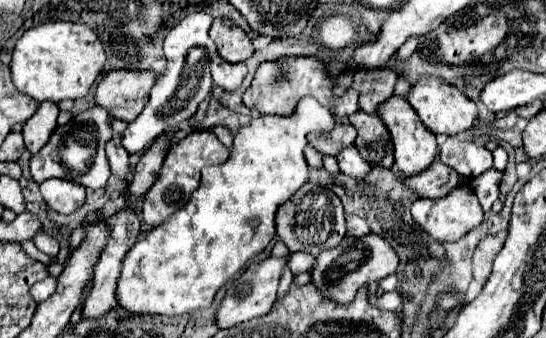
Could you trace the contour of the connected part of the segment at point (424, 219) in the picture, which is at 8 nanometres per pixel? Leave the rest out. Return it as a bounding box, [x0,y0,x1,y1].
[411,186,483,242]

